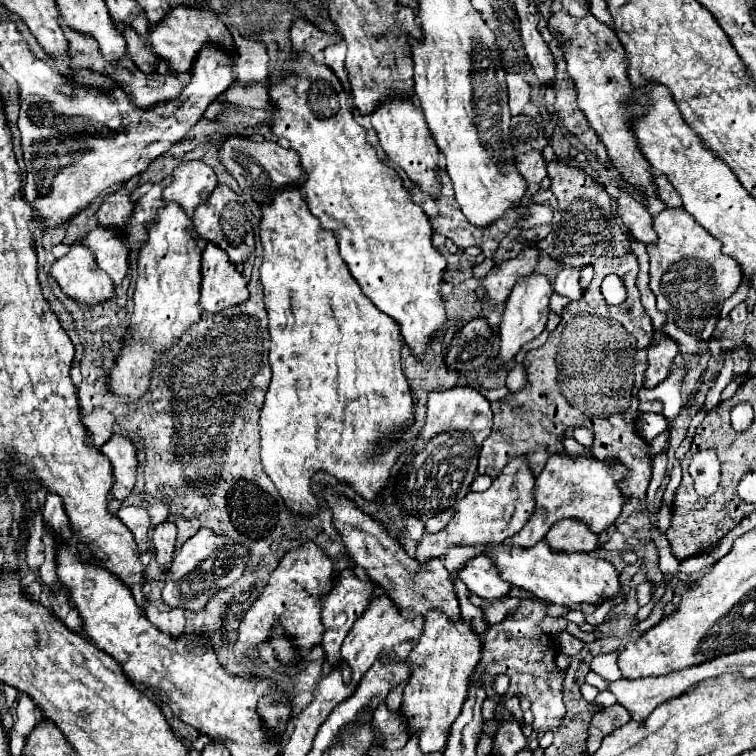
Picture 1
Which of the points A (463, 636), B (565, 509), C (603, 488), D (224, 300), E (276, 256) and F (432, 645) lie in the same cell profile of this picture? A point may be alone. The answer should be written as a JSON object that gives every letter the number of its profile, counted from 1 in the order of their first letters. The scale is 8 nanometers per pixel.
{"A":1,"B":2,"C":2,"D":3,"E":4,"F":1}

